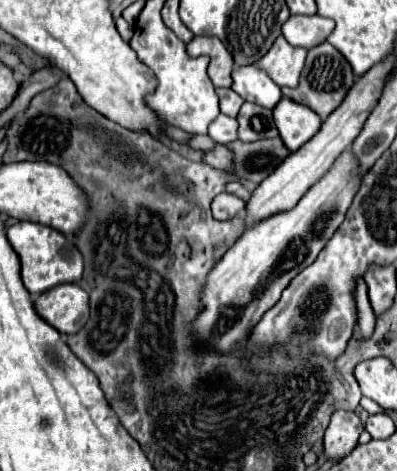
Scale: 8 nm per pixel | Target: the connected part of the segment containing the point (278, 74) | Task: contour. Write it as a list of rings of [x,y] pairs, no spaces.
[[[284,36],[272,44],[272,48],[266,52],[264,58],[258,60],[258,66],[268,72],[268,76],[278,84],[278,86],[290,86],[294,88],[298,84],[300,72],[304,68],[306,60],[306,48],[296,48],[286,42]]]

